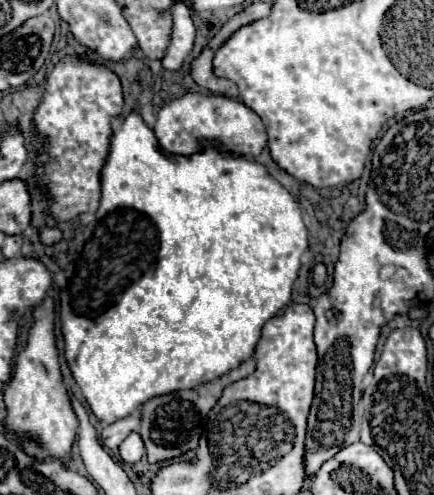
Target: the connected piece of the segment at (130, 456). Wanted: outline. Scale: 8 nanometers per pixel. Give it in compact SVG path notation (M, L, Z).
M133 432L119 446L119 452L121 452L121 458L123 462L139 462L141 456L145 454L145 446L141 436Z

